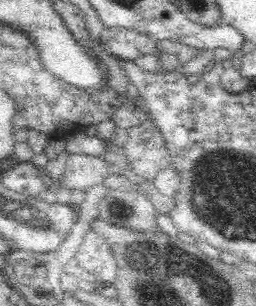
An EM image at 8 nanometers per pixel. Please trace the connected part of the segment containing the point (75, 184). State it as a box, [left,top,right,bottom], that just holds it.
[61,153,109,191]

